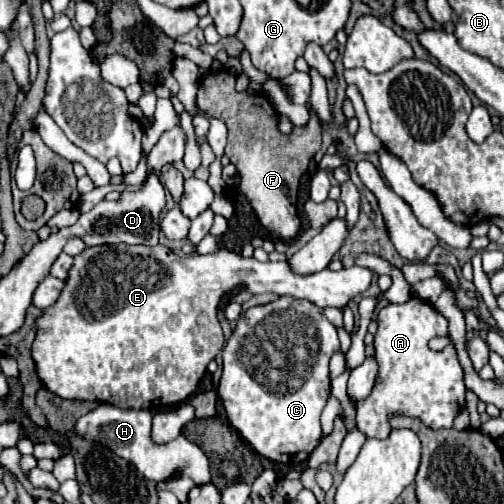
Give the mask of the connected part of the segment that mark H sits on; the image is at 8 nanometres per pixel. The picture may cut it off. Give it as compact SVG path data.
M99 404L95 410L77 418L71 432L75 436L85 438L85 440L99 442L105 448L113 450L119 458L133 462L137 466L137 470L147 480L159 482L159 480L169 480L169 478L177 476L177 478L191 478L197 486L209 484L209 480L211 480L207 456L203 454L203 450L199 446L191 444L185 436L179 436L163 446L151 442L151 438L149 438L151 412L149 410L121 410L121 408L115 408L111 404Z

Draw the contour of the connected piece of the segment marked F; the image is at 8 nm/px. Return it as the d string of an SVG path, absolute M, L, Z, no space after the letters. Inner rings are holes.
M221 70L217 76L207 74L197 92L197 104L209 116L223 120L229 128L229 140L225 148L225 156L235 164L239 174L239 190L249 200L253 212L259 222L281 240L293 240L301 232L301 220L297 214L297 188L301 176L307 172L311 158L321 148L321 126L311 116L309 124L299 128L295 126L289 136L283 136L277 130L277 112L271 106L269 98L259 94L235 92L235 76L229 76ZM235 136L241 136L235 140Z

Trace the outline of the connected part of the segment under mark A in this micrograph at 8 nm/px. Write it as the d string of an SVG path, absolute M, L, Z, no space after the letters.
M411 294L403 304L387 304L377 312L379 330L375 334L375 360L379 372L373 392L357 404L357 430L367 438L385 440L391 434L391 416L419 418L427 428L451 428L455 416L465 408L463 368L453 344L441 352L431 352L427 342L433 336L449 336L449 322L427 300Z

